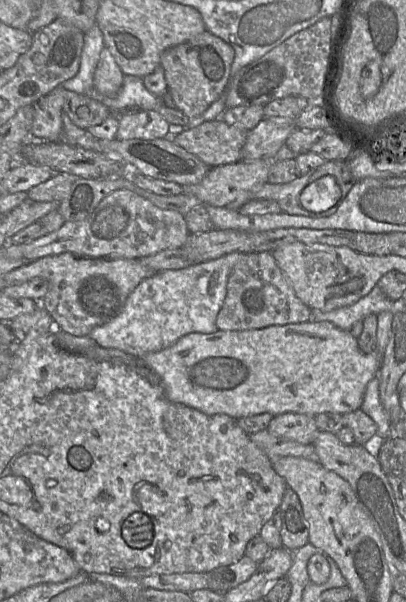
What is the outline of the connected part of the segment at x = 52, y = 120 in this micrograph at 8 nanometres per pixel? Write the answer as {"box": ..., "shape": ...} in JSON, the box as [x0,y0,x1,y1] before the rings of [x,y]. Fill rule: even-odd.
{"box":[30,89,63,141],"shape":[[[54,89],[39,98],[34,104],[34,119],[30,130],[37,140],[59,141],[62,138],[63,96],[60,90]]]}

